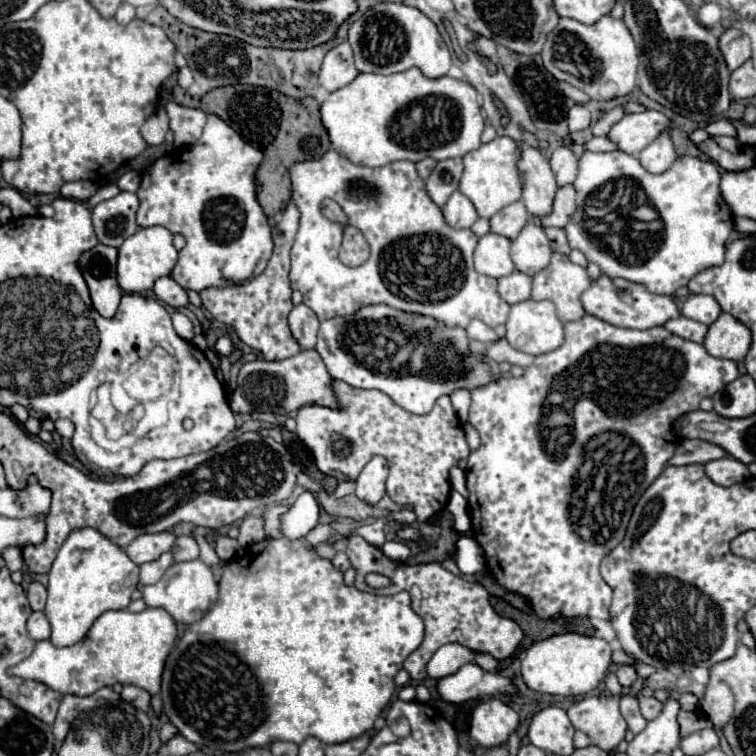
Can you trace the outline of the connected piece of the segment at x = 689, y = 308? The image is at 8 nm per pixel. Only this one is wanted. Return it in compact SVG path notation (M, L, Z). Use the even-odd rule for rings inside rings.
M689 294L683 308L681 308L681 314L691 318L691 320L697 320L697 322L703 322L703 324L713 324L719 314L721 314L721 306L717 304L717 300L713 296L707 296L707 294Z

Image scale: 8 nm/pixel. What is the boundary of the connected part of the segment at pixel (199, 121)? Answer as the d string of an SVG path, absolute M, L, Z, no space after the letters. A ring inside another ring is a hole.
M167 102L165 110L171 120L171 130L175 132L175 148L193 146L203 132L207 114L203 110L179 106L175 102Z

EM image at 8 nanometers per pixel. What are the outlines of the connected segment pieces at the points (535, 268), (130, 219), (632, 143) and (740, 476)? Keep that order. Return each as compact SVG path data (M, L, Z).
M529 222L511 242L511 258L515 268L529 276L541 272L549 264L551 254L553 250L545 232L533 222Z
M119 192L115 198L99 202L93 208L93 226L99 242L119 248L125 238L133 236L139 226L135 224L139 200L131 192Z
M645 110L637 114L625 114L619 122L615 122L607 134L611 142L617 144L621 152L639 154L659 132L669 128L669 120L665 114L657 110Z
M733 456L711 460L705 464L705 474L719 486L733 486L749 478L749 470L743 462L735 460Z

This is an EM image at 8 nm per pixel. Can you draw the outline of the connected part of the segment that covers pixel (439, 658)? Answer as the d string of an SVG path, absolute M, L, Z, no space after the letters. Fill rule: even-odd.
M445 644L429 660L427 672L429 672L431 678L439 680L439 678L455 674L461 666L465 666L465 664L469 664L473 660L475 660L473 650L469 650L469 648L461 646L461 644Z

